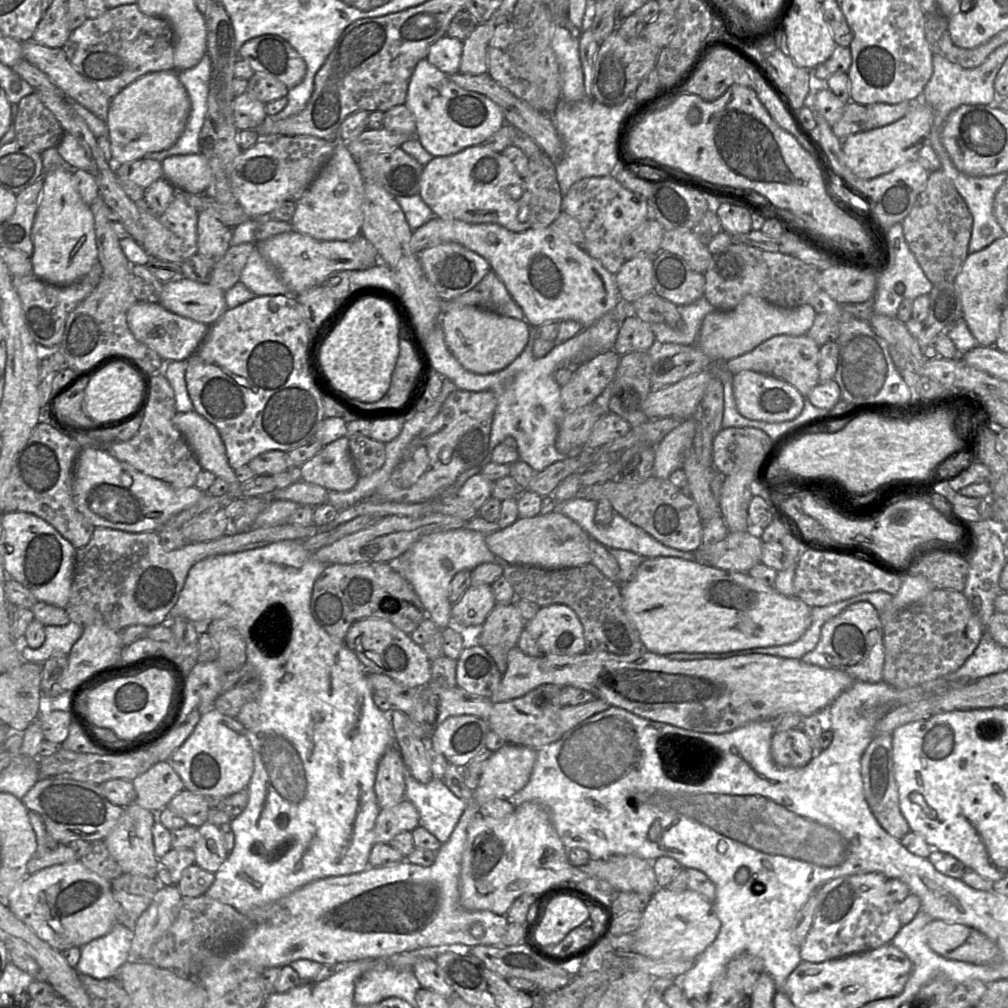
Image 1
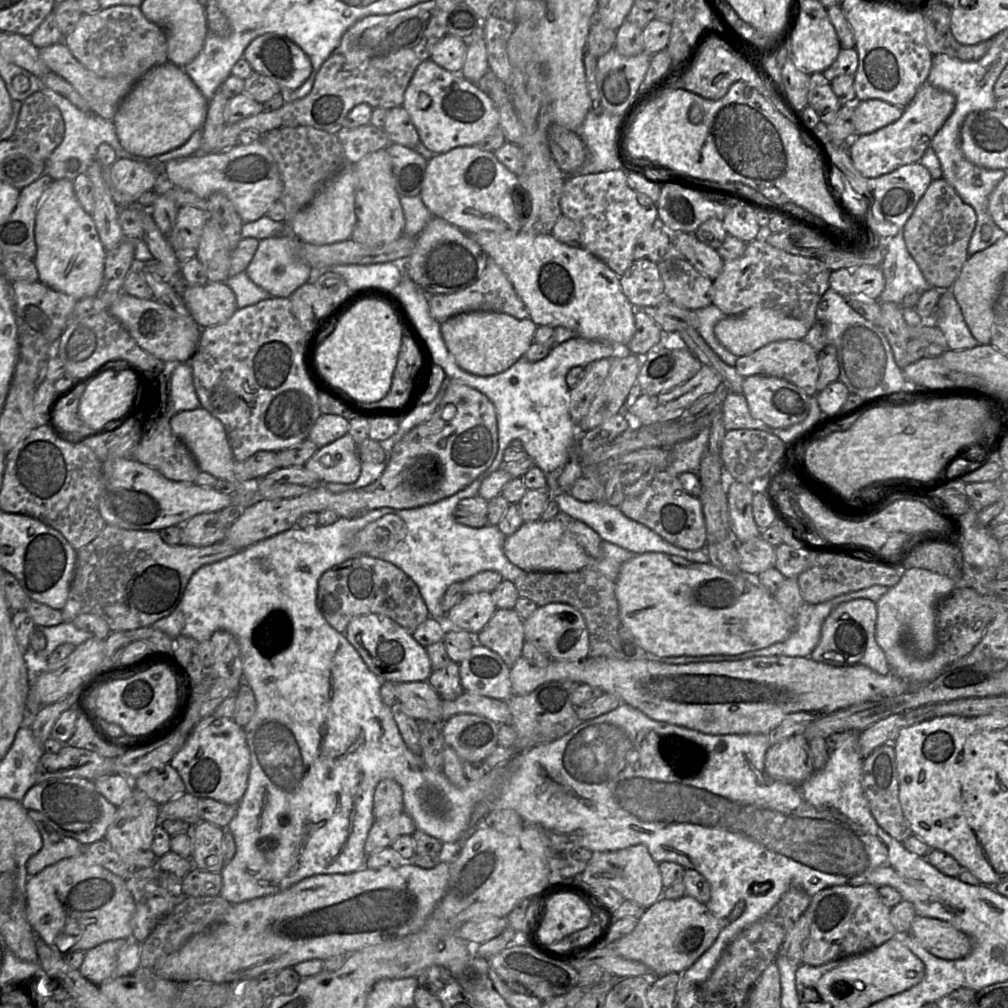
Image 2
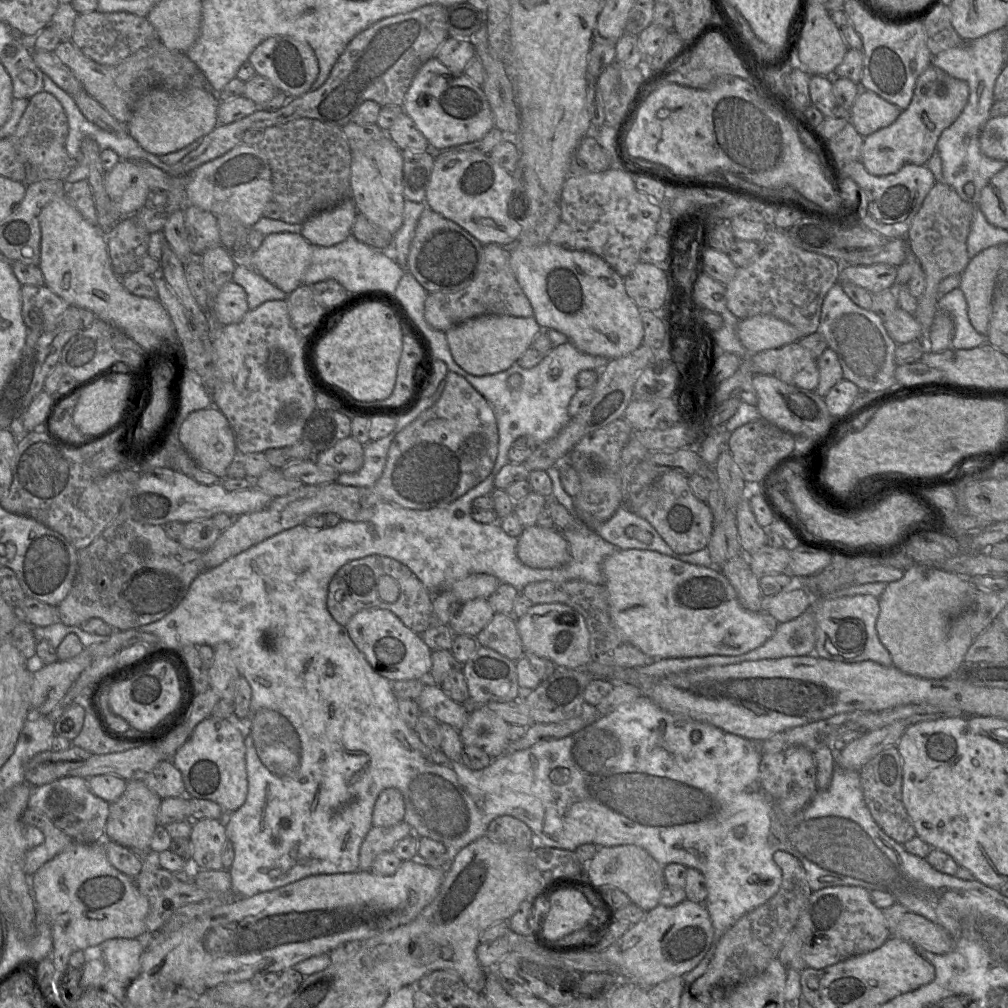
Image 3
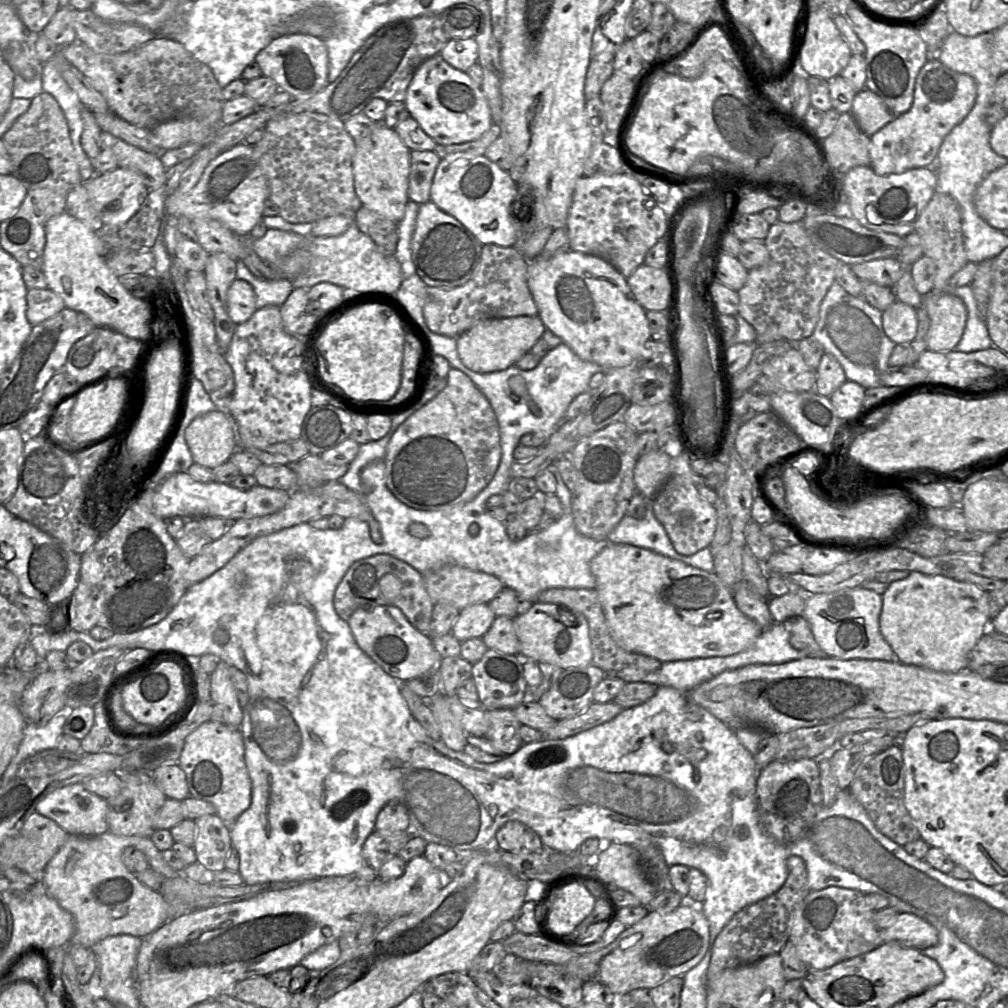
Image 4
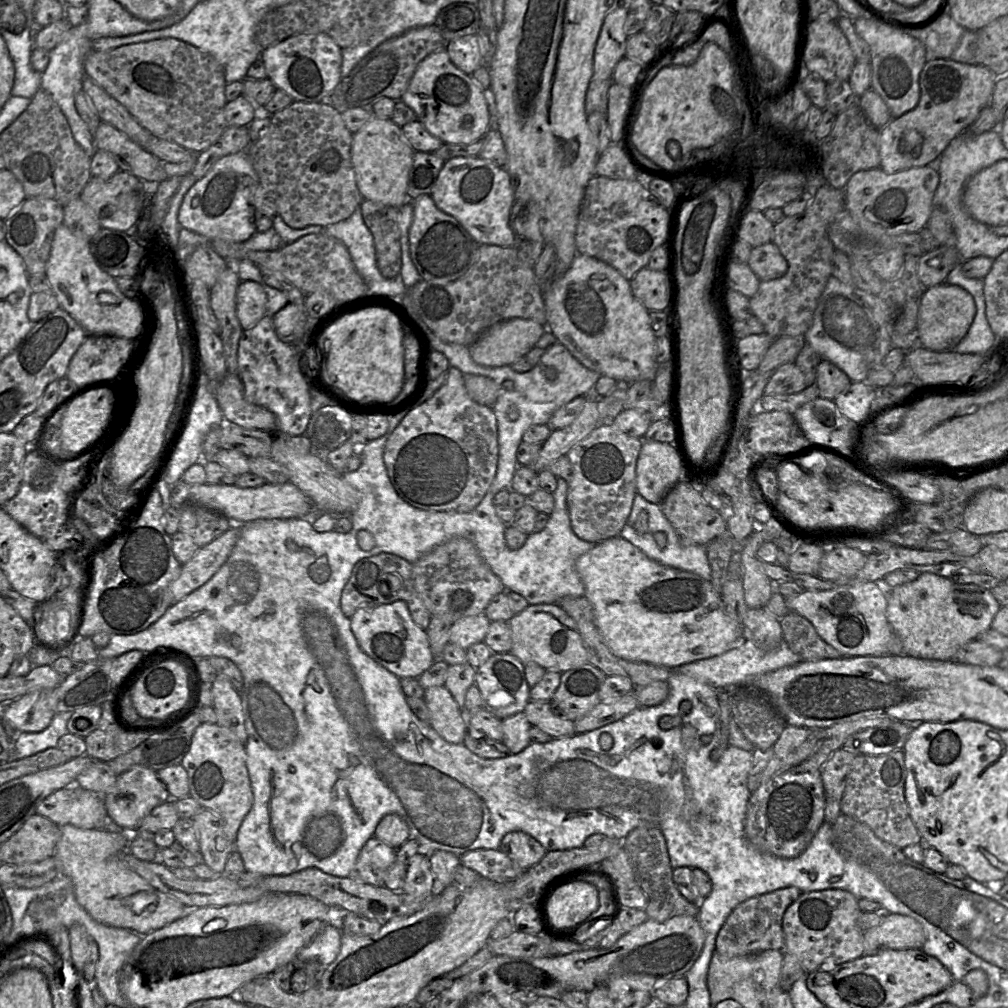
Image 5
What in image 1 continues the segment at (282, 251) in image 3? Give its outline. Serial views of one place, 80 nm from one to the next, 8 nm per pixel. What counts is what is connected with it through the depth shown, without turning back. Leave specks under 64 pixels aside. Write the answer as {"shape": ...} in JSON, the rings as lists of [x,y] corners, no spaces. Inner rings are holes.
{"shape":[[[256,248],[249,255],[239,281],[257,296],[289,294],[277,270]]]}

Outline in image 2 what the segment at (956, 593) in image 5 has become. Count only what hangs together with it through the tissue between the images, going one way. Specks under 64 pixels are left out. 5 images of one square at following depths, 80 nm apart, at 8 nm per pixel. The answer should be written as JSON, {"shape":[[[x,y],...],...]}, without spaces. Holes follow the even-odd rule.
{"shape":[[[910,568],[902,573],[898,584],[879,599],[876,603],[875,638],[886,656],[890,673],[910,683],[925,684],[932,682],[948,667],[947,654],[938,642],[935,617],[939,603],[957,587],[957,583],[946,576]]]}

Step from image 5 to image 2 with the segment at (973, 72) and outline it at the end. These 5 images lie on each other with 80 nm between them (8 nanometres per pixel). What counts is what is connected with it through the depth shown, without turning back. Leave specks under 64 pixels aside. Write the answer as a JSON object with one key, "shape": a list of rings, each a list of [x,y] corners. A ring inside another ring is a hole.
{"shape":[[[926,82],[904,108],[903,115],[897,121],[871,134],[851,139],[848,153],[855,168],[866,178],[876,178],[901,166],[920,162],[924,153],[931,147],[933,137],[953,113],[955,106],[956,98],[953,94]]]}

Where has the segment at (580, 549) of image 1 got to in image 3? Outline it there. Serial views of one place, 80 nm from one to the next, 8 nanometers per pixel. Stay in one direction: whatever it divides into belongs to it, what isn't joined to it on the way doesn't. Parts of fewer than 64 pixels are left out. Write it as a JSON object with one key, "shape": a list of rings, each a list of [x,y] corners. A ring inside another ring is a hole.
{"shape":[[[537,524],[524,528],[516,547],[518,559],[534,569],[552,569],[571,560],[570,548],[557,528],[543,528]]]}

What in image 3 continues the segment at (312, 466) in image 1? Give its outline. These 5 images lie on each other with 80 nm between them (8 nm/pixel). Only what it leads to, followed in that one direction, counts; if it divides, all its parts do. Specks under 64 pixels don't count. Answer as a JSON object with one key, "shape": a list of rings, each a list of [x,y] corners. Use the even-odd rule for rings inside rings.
{"shape":[[[348,436],[334,446],[314,455],[318,465],[326,465],[340,473],[357,472],[363,465],[363,445],[354,437]]]}

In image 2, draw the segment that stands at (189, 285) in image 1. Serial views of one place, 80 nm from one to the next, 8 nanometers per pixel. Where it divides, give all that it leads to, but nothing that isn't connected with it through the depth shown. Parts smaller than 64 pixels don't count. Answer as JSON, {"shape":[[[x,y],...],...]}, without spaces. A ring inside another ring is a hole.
{"shape":[[[226,282],[184,286],[181,297],[190,315],[202,329],[224,323],[238,309],[235,294]]]}

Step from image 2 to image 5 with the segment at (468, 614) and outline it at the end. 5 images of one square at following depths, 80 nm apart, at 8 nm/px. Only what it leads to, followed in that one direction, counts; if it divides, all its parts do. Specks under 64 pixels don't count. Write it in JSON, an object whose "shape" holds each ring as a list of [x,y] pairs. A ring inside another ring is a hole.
{"shape":[[[485,612],[457,619],[450,629],[450,642],[465,650],[473,644],[484,642],[490,623]]]}

